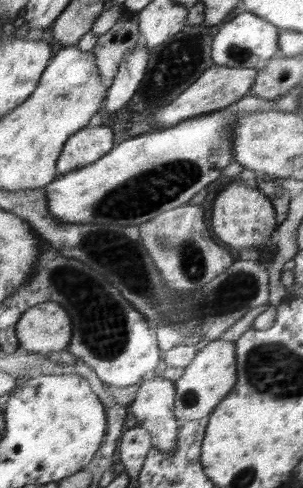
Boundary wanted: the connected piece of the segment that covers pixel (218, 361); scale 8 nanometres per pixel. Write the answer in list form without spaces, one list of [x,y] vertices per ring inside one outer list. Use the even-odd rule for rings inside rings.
[[[214,340],[201,349],[196,359],[187,367],[182,379],[175,381],[176,409],[180,426],[209,416],[214,408],[227,396],[237,380],[235,342]]]

